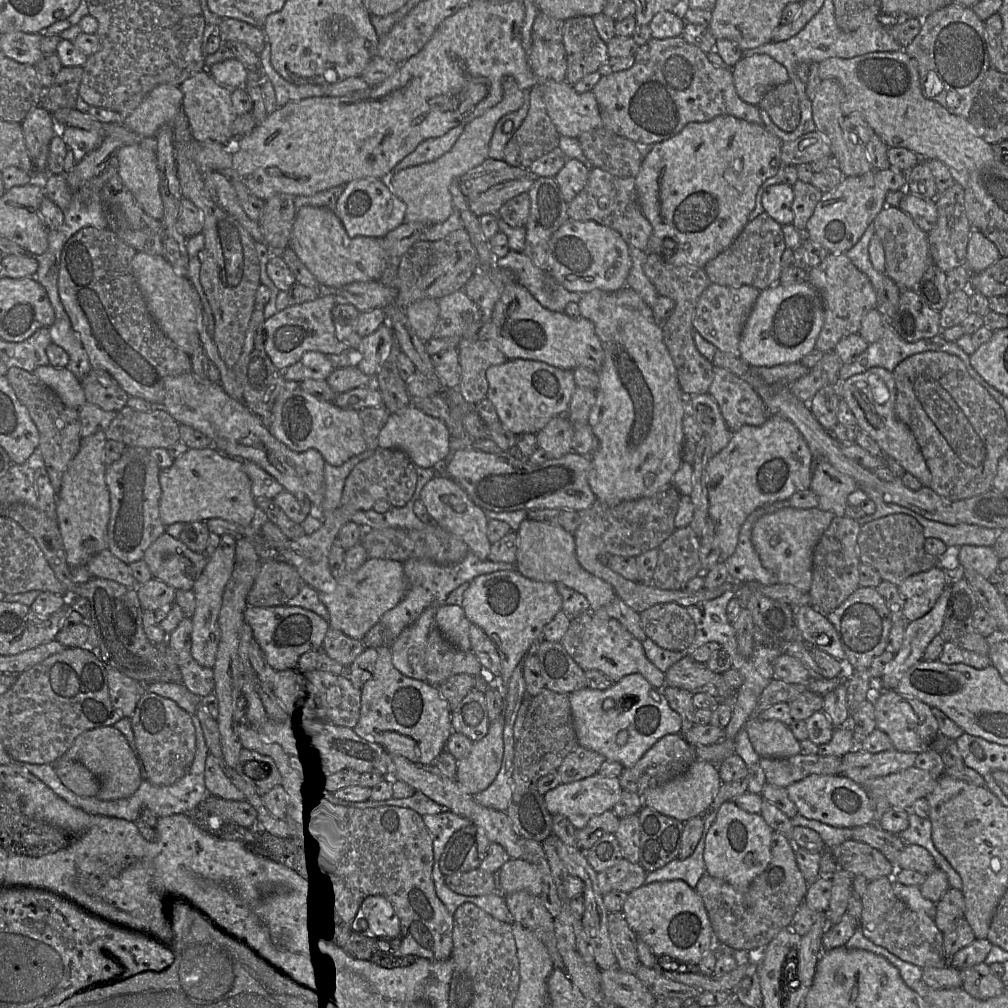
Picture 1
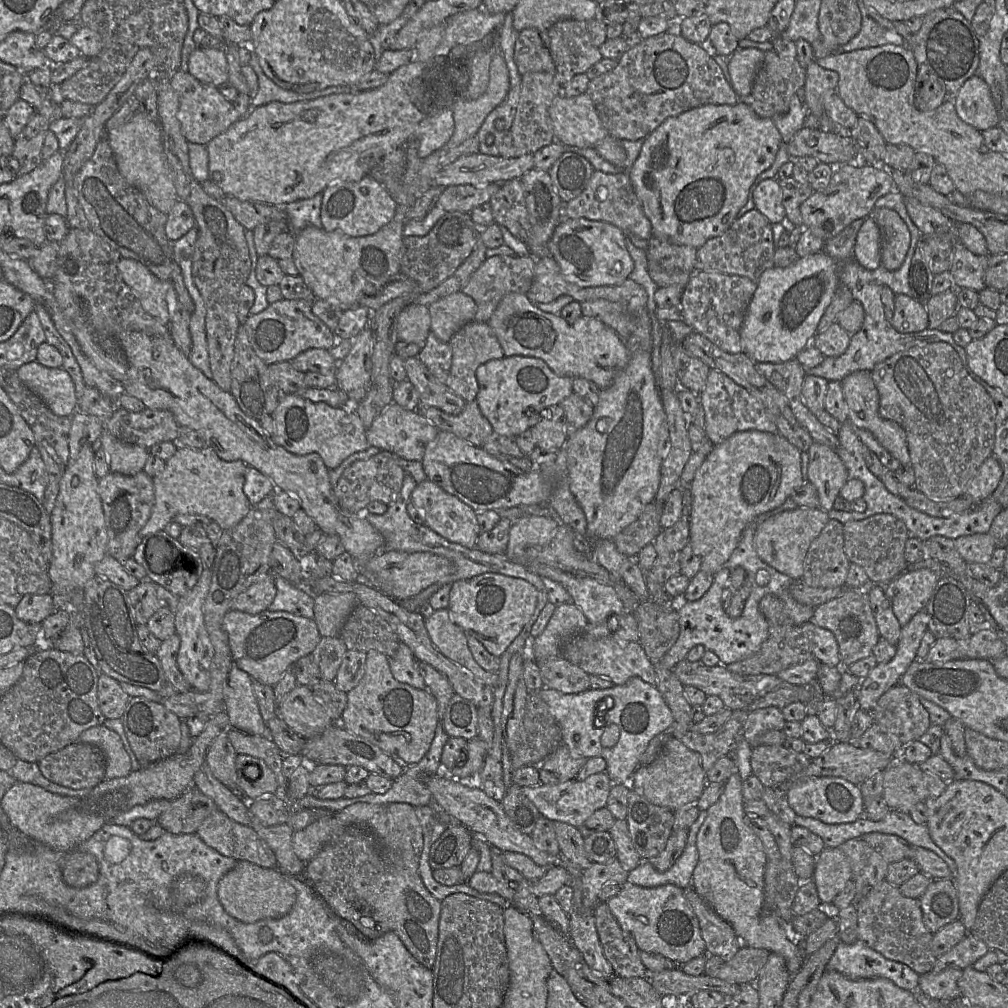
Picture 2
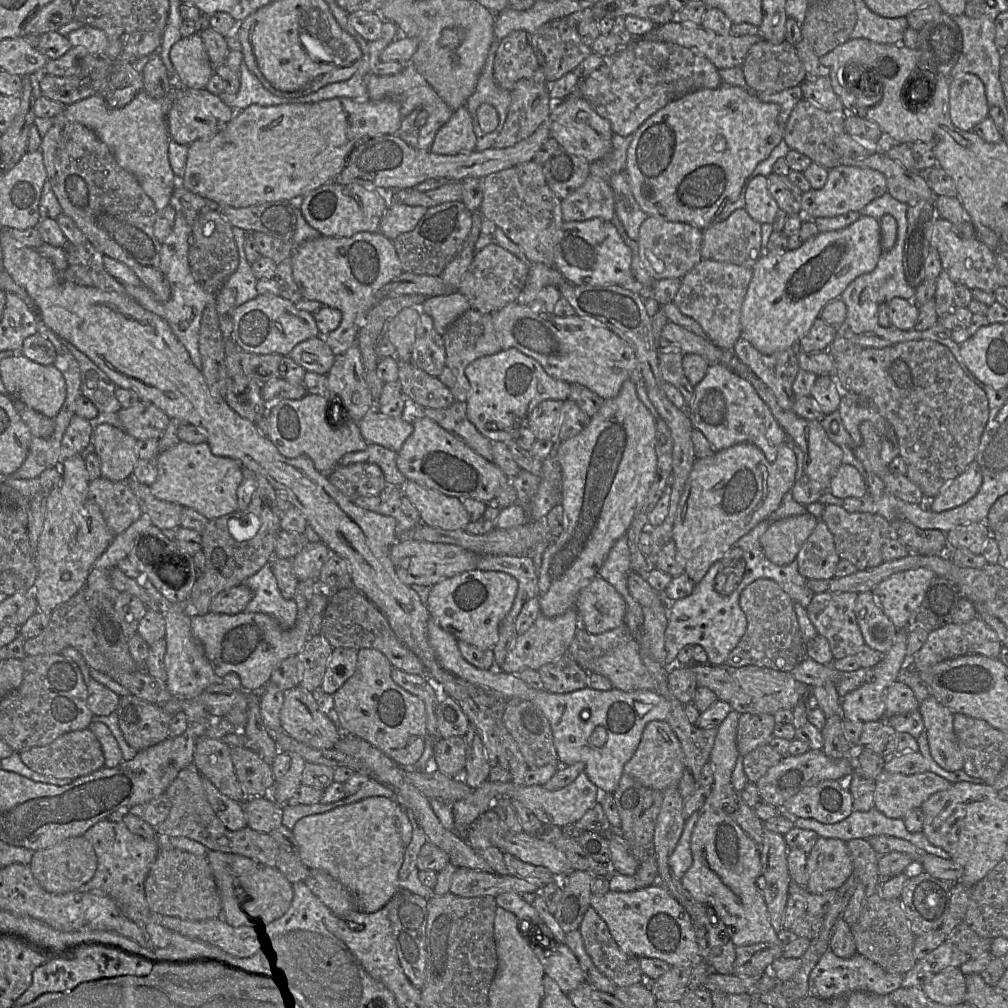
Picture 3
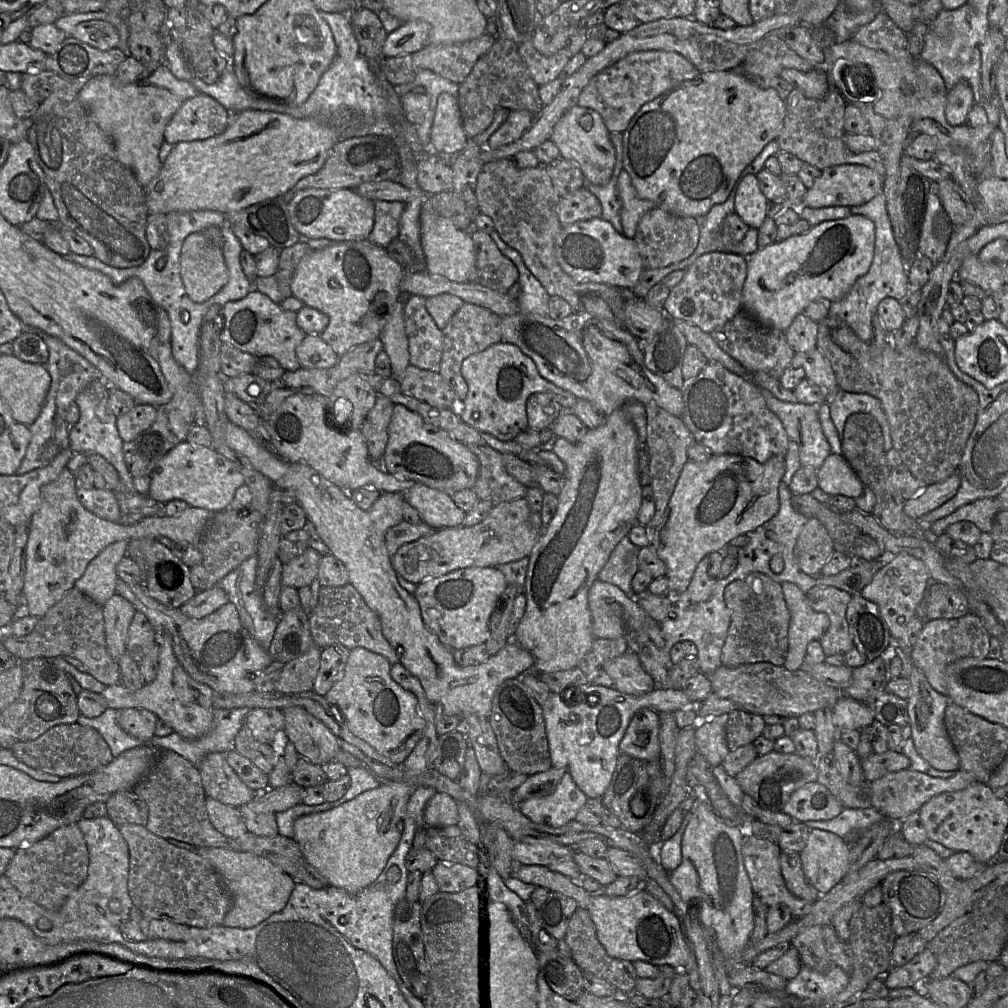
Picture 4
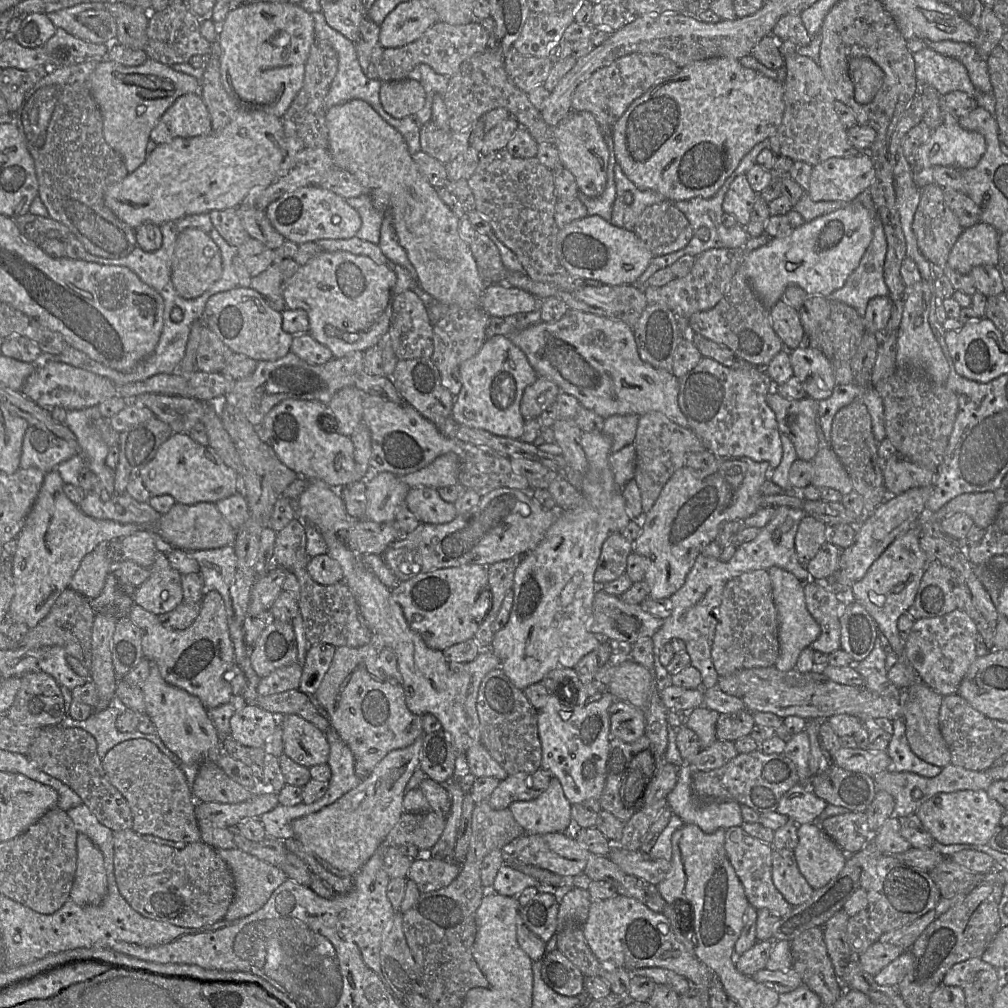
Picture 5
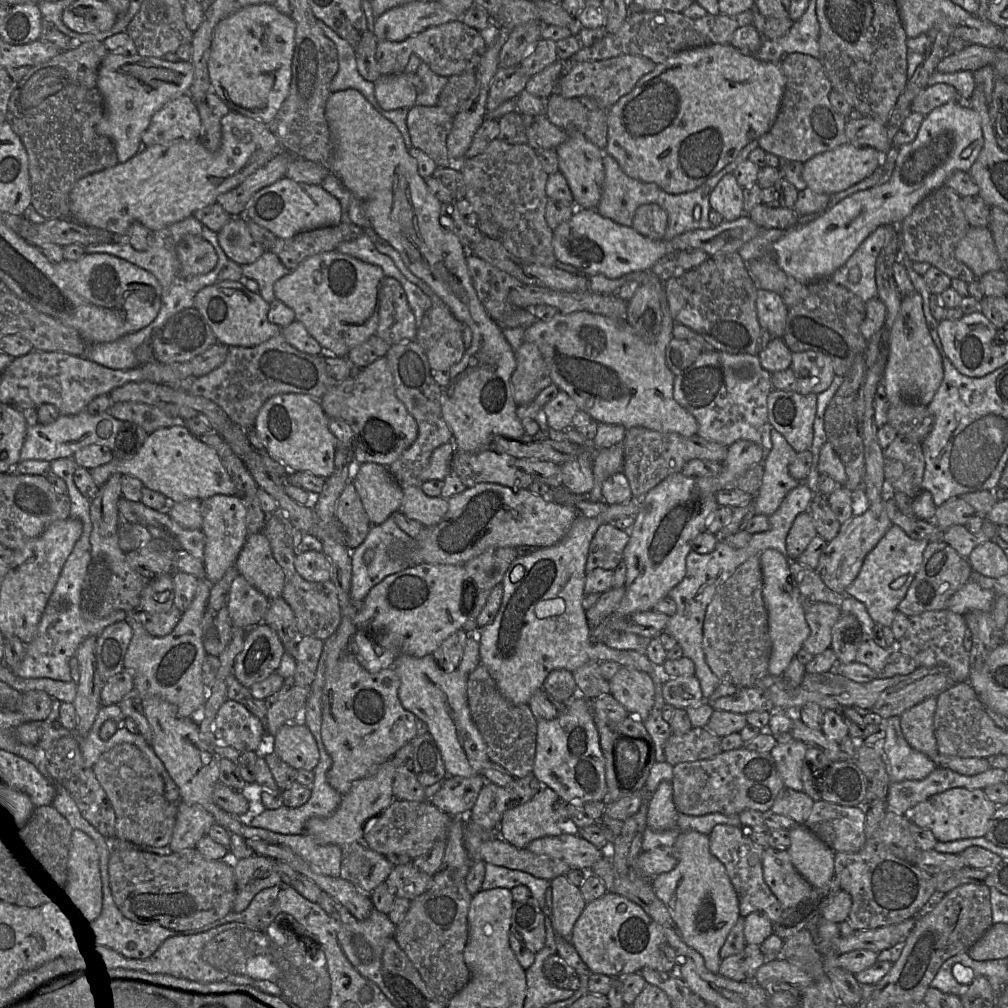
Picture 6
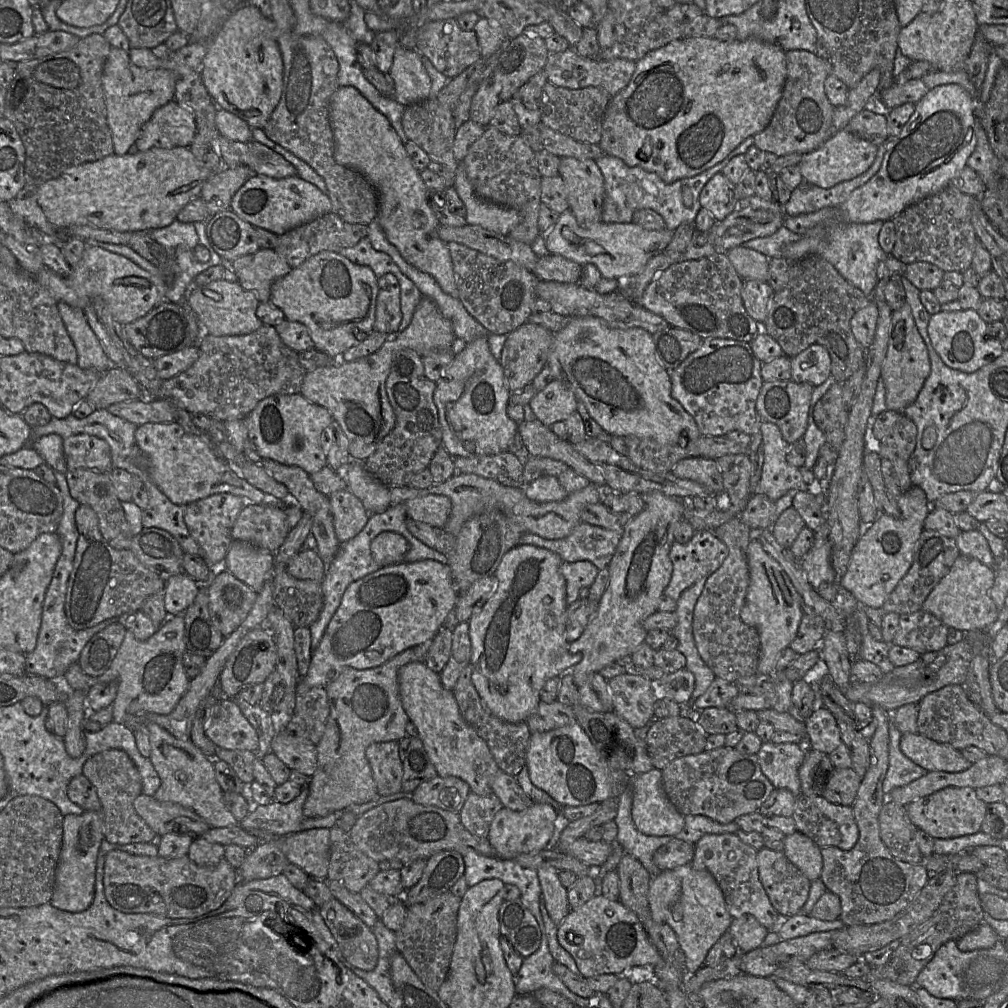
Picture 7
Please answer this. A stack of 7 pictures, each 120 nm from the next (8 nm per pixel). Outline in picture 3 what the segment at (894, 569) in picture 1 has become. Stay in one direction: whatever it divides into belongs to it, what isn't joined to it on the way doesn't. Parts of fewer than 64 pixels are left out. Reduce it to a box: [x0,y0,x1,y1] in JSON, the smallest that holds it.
[819,505,897,571]

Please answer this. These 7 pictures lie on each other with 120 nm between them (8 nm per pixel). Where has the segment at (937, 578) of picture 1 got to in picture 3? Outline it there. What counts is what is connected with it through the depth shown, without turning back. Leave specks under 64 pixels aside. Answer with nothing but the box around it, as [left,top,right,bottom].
[871,568,935,629]

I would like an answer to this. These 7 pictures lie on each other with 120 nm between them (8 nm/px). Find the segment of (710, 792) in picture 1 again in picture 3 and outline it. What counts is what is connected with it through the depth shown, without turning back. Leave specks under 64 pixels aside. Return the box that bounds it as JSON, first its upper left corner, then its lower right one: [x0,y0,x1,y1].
[624,720,684,792]

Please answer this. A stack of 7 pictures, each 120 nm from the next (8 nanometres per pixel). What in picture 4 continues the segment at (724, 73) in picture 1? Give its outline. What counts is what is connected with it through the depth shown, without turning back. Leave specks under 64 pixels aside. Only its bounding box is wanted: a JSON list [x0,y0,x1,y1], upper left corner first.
[577,52,699,133]

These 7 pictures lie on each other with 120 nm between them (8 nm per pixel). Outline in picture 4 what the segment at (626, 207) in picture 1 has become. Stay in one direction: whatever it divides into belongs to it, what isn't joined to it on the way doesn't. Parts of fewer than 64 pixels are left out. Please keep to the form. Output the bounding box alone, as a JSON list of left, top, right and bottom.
[557,187,602,227]

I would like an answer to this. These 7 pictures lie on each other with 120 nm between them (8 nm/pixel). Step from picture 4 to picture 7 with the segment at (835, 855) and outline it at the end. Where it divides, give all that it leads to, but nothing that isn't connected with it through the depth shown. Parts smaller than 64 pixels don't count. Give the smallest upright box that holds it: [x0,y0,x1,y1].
[783,831,823,881]

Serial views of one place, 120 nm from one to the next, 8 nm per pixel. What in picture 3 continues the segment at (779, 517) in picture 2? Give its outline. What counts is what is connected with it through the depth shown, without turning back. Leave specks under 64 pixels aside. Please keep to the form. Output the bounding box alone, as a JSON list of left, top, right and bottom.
[760,512,818,566]

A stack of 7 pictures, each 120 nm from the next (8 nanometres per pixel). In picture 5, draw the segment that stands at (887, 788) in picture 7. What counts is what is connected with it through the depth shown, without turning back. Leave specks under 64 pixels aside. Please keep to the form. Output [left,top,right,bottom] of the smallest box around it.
[886,717,941,778]

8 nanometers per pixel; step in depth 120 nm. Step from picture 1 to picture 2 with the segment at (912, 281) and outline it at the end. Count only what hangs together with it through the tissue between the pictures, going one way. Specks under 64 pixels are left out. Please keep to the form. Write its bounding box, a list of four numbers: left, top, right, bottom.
[872,208,911,271]

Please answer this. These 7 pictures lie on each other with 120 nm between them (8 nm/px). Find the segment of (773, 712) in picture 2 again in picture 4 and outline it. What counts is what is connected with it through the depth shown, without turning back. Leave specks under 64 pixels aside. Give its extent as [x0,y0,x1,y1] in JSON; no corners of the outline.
[726,709,766,750]

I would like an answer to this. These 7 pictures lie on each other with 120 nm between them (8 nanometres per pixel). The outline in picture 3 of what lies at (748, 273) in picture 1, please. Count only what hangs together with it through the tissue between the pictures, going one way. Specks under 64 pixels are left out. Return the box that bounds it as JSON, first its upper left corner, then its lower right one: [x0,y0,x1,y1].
[701,208,764,269]

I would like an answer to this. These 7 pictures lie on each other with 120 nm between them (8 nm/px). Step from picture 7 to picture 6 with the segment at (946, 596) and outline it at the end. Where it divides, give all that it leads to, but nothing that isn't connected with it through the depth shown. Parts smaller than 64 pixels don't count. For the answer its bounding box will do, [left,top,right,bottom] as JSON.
[946,580,996,615]

